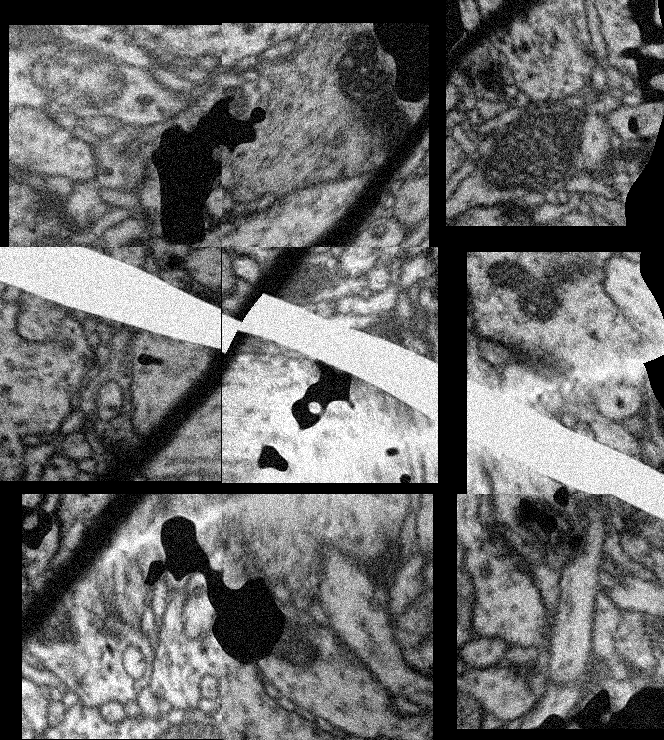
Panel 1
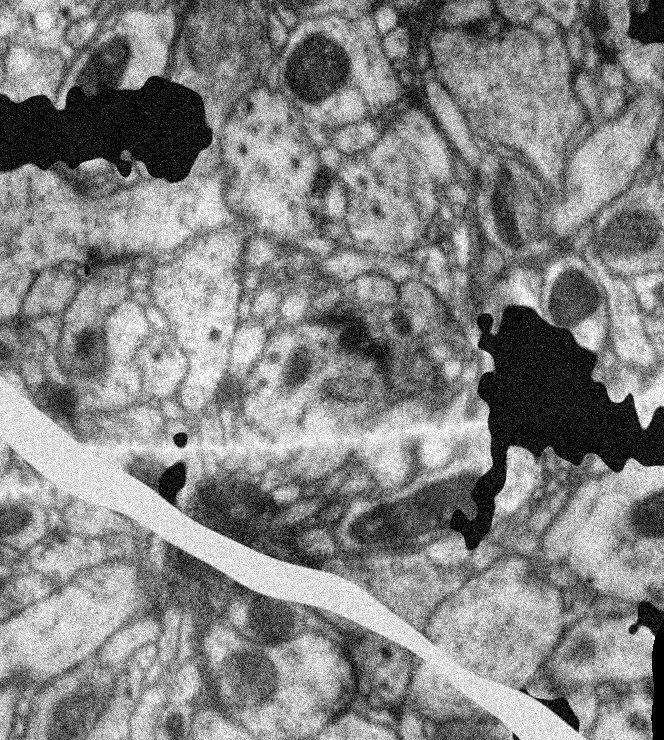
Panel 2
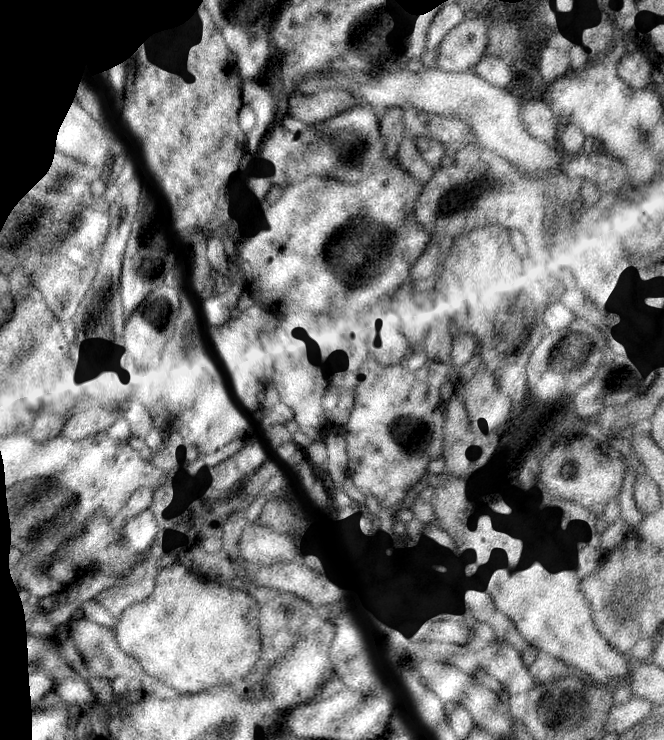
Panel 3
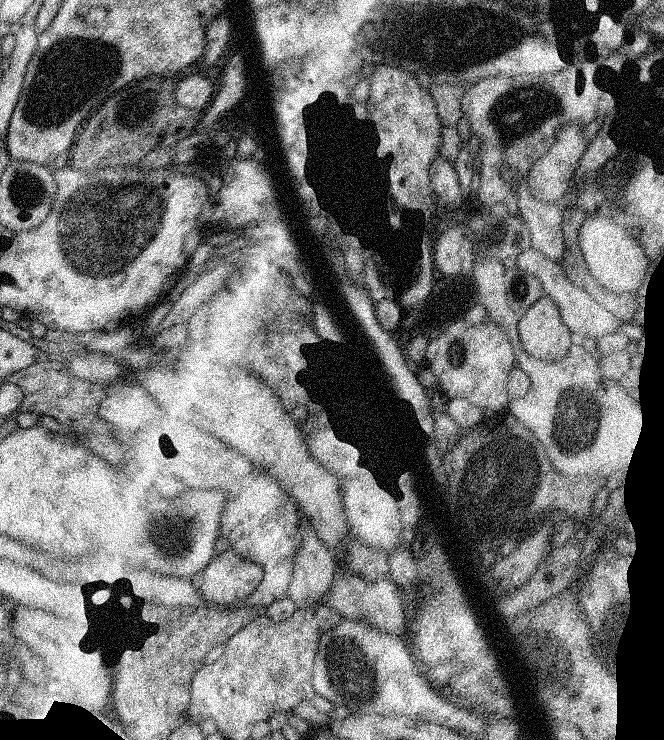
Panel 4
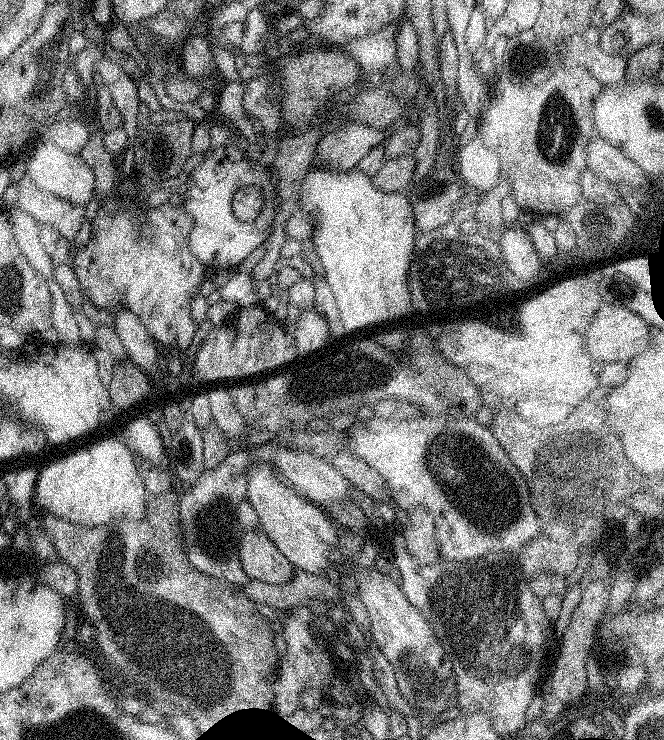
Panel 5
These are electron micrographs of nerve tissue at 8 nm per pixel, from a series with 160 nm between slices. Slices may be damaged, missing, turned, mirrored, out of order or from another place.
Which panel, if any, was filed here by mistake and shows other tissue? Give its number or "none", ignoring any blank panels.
1

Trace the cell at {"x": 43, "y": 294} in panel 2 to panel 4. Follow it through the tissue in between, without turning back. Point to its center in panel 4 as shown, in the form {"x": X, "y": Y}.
{"x": 550, "y": 177}

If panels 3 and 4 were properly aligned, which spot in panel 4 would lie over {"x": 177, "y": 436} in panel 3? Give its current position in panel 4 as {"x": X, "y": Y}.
{"x": 40, "y": 324}

